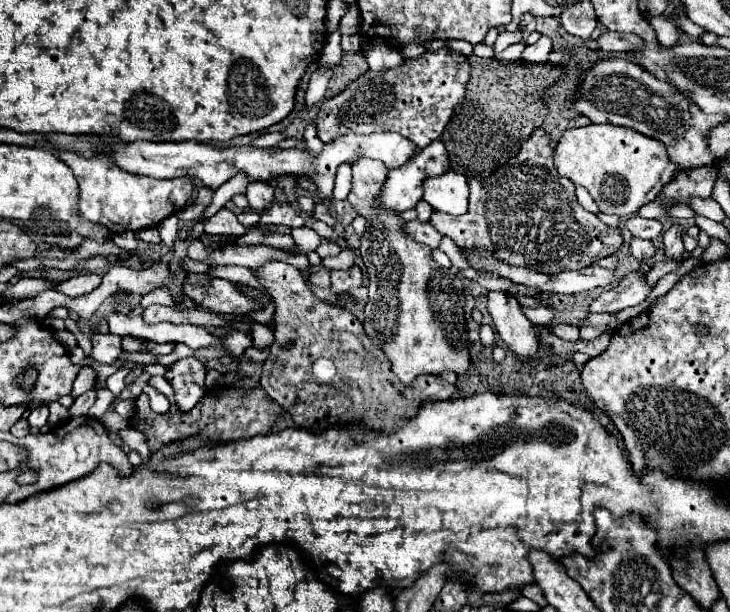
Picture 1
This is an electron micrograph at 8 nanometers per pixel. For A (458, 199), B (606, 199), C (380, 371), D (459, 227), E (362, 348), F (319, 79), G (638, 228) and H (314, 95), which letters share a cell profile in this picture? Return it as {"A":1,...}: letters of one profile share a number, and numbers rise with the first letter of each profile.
{"A":1,"B":2,"C":3,"D":4,"E":3,"F":5,"G":6,"H":5}

